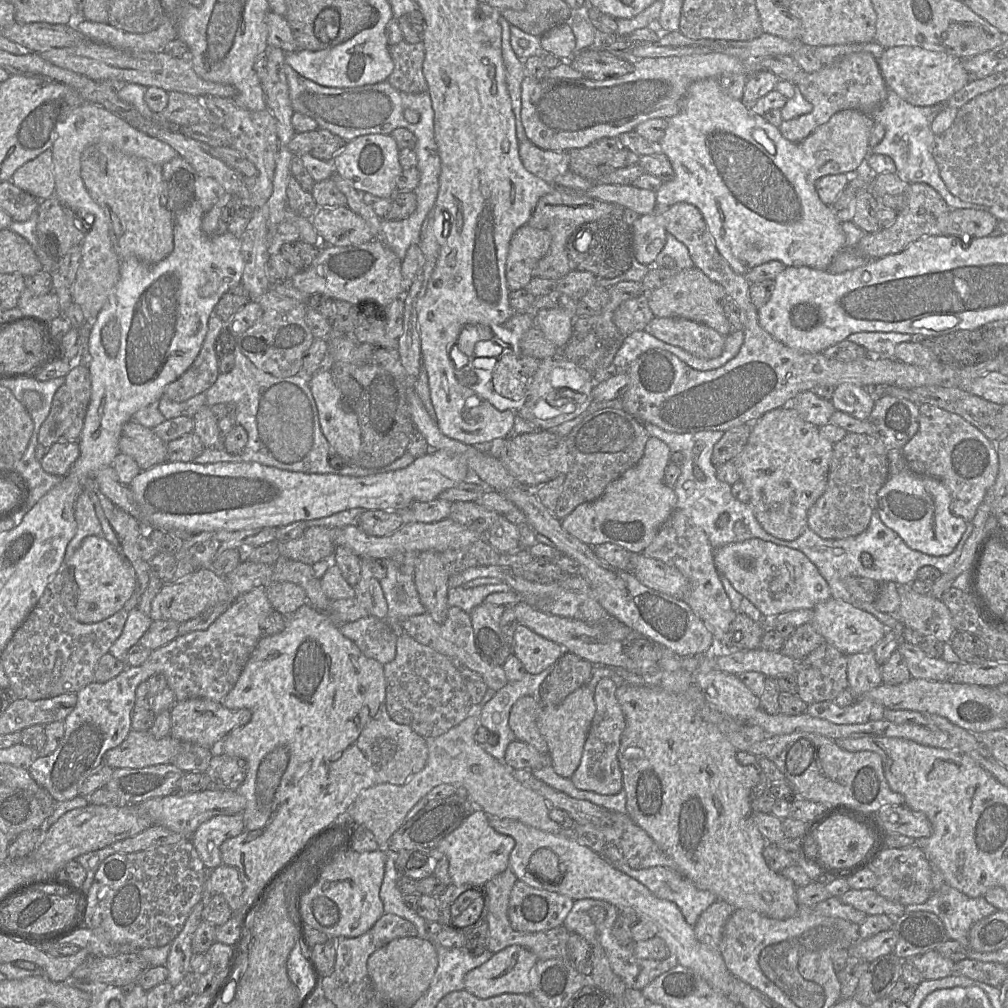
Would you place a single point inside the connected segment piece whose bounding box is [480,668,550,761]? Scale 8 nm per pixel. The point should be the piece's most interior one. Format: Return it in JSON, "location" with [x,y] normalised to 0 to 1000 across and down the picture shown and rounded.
{"location":[490,710]}

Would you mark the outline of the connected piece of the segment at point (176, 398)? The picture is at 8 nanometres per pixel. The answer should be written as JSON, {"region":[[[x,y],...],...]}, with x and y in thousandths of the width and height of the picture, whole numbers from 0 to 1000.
{"region":[[[210,312],[206,319],[206,329],[200,345],[191,361],[176,377],[169,380],[162,393],[173,399],[184,399],[188,395],[203,390],[215,377],[218,351],[214,347],[214,338],[224,321]]]}

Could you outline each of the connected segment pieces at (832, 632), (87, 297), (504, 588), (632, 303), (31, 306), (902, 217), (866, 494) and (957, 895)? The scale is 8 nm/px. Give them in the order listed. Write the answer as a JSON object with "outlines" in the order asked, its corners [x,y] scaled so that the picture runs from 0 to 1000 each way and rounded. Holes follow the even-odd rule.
{"outlines":[[[[823,592],[811,599],[807,605],[805,618],[809,625],[817,632],[818,637],[840,651],[866,645],[879,628],[877,619],[869,612],[833,594]]],[[[84,100],[73,108],[67,116],[57,126],[57,136],[51,146],[55,176],[54,194],[63,204],[69,206],[77,218],[83,220],[84,236],[80,241],[81,254],[76,267],[75,277],[70,285],[71,299],[77,302],[86,319],[93,319],[97,312],[107,299],[118,279],[119,257],[115,253],[108,232],[108,223],[102,207],[91,197],[80,175],[80,154],[83,148],[93,142],[104,141],[112,147],[135,156],[143,157],[153,163],[162,165],[177,153],[166,142],[159,140],[135,128],[126,120],[105,109],[103,106]]],[[[486,579],[469,583],[457,581],[445,583],[443,598],[445,602],[454,602],[461,608],[466,608],[469,603],[480,597],[481,593],[491,587],[503,587],[507,585],[504,579]]],[[[643,292],[619,299],[610,309],[608,318],[621,334],[628,329],[643,327],[649,313],[643,302]]],[[[26,285],[19,295],[17,305],[23,313],[42,318],[49,324],[50,319],[61,313],[58,294],[54,289],[36,293]]],[[[903,183],[897,193],[899,204],[890,212],[886,223],[866,232],[858,232],[851,240],[848,248],[852,254],[864,259],[893,251],[916,235],[936,233],[942,206],[935,195],[920,183]]],[[[841,429],[827,440],[821,479],[816,491],[803,504],[802,523],[817,535],[837,535],[858,527],[870,504],[870,491],[882,473],[880,444],[875,438],[861,431]]],[[[939,877],[917,896],[898,900],[898,906],[920,904],[930,908],[937,918],[939,932],[958,938],[963,919],[989,903],[975,889],[963,891]],[[936,896],[940,896],[939,904],[934,903]]]]}

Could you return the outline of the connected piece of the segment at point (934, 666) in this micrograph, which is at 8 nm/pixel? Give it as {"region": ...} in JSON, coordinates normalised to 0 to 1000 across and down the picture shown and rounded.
{"region":[[[896,635],[892,639],[892,647],[896,650],[904,673],[923,676],[943,676],[948,658],[941,658],[935,653],[920,651],[912,641]]]}

